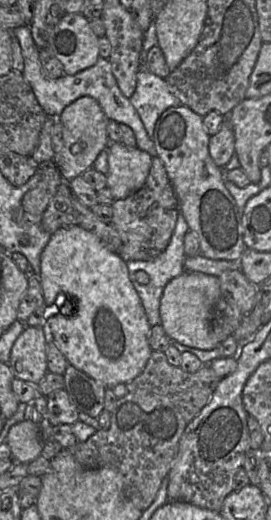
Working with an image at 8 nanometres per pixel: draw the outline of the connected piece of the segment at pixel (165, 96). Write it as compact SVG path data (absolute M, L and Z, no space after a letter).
M153 19L143 34L136 88L129 98L151 139L161 114L168 108L182 105L180 100L170 92L165 78L154 75L146 66L146 55L151 47L157 45L157 41L156 24Z

